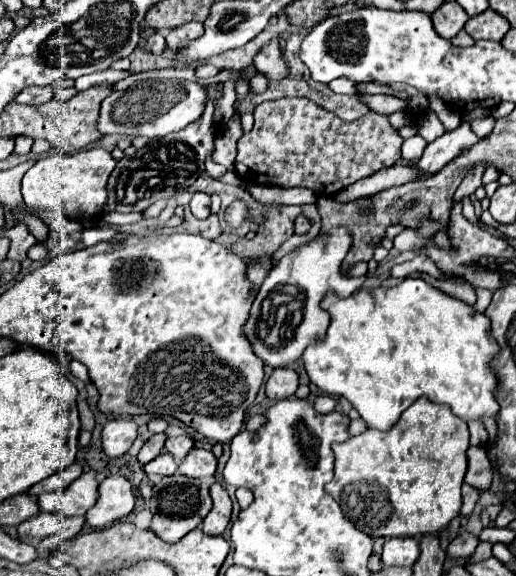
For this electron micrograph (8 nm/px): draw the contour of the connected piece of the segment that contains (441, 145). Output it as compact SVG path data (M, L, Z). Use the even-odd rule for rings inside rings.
M461 123L455 131L443 133L441 137L437 137L433 143L429 143L425 147L425 153L417 161L417 167L423 173L437 173L449 161L459 157L459 153L467 151L477 141L479 141L479 137L473 133L471 125L469 123Z

